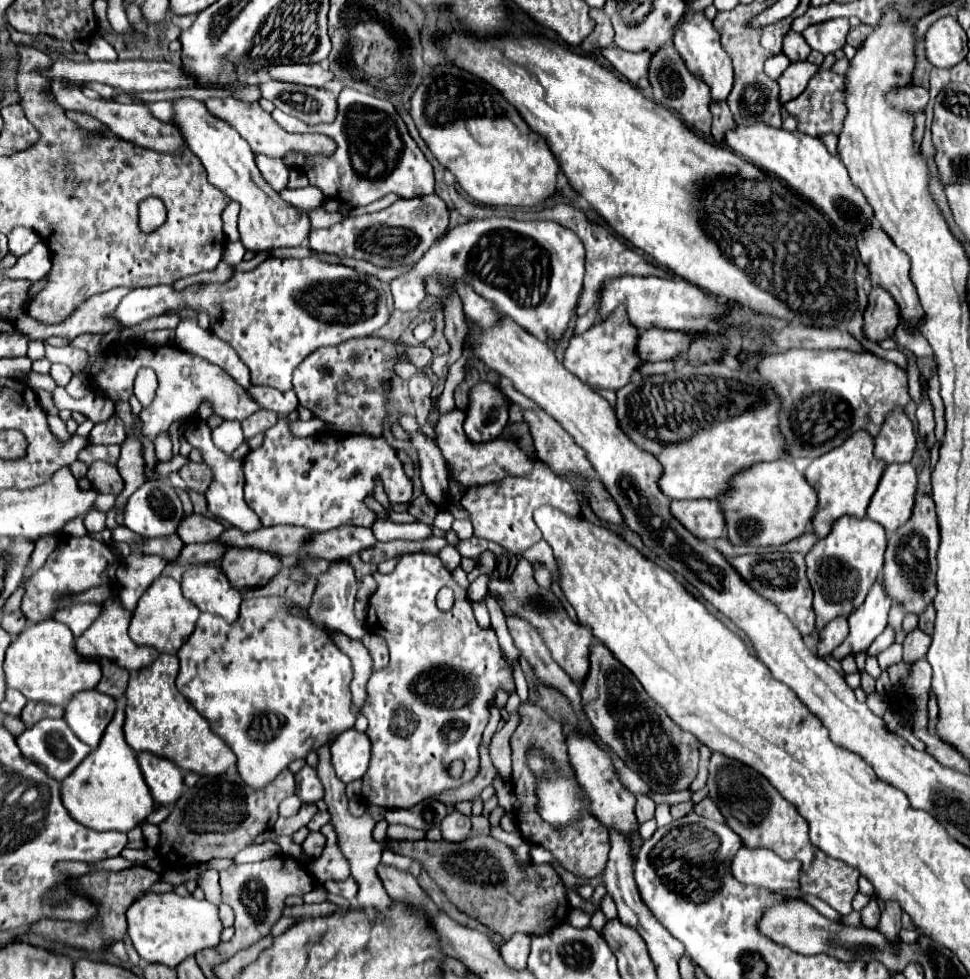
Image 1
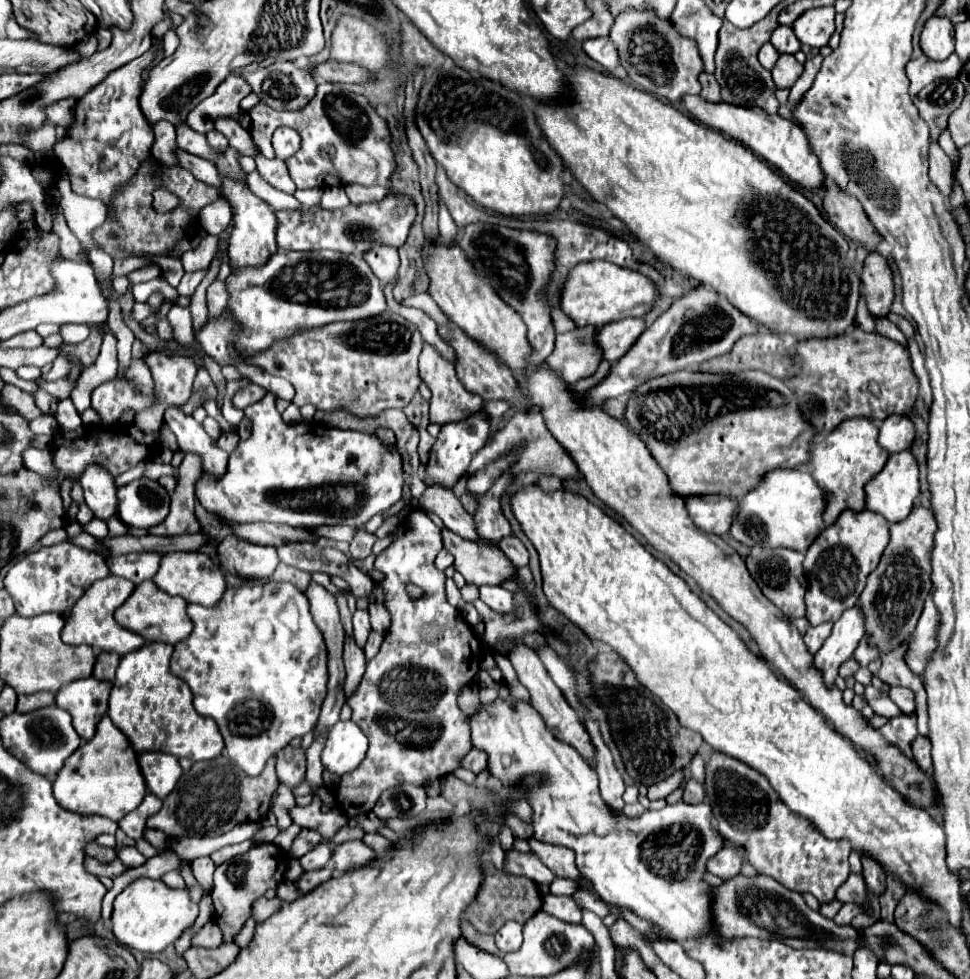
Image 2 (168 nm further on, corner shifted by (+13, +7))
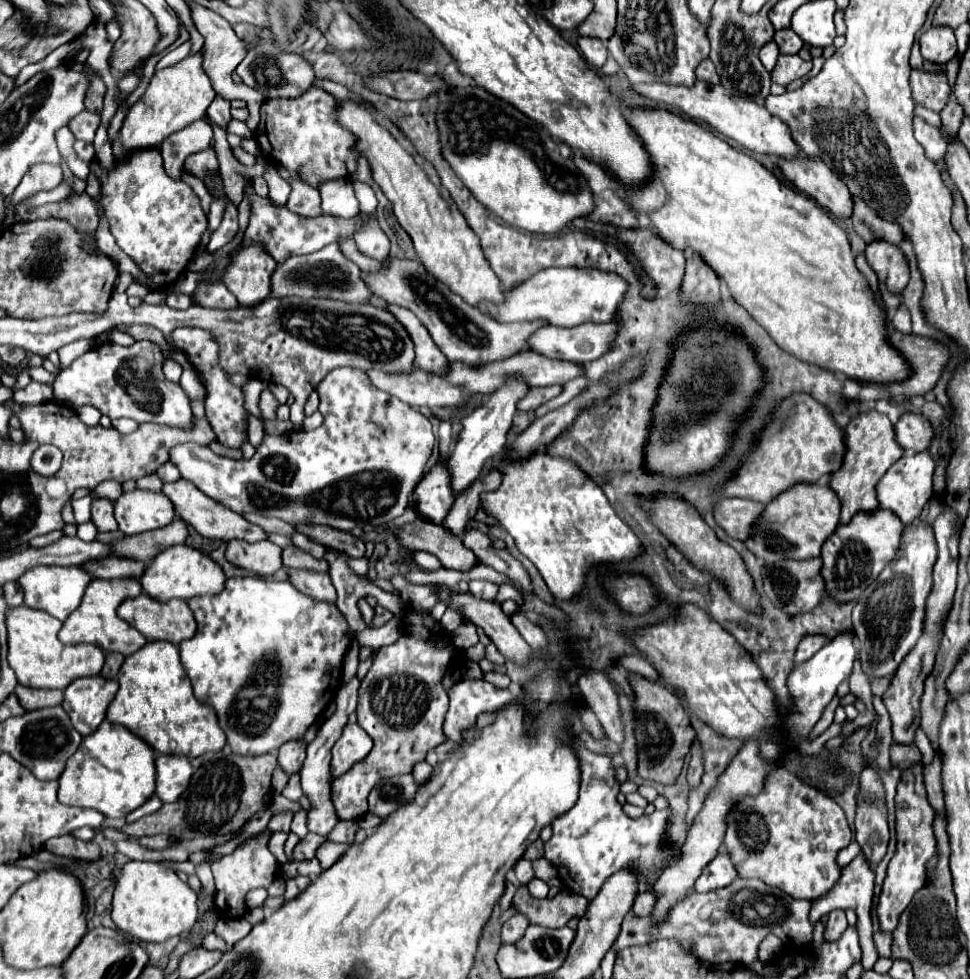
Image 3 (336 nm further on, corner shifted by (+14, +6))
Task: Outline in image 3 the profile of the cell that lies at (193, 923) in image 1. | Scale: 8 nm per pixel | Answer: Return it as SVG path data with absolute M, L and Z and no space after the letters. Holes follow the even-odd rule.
M129 861L115 883L111 919L119 931L143 943L163 943L189 931L197 919L197 895L173 871L159 863Z

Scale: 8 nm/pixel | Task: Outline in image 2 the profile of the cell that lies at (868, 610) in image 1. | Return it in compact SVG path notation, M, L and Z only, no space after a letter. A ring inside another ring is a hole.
M858 606L846 610L838 622L834 622L832 634L824 646L814 654L814 666L822 672L824 684L834 686L840 664L854 656L858 642L864 638L864 618Z

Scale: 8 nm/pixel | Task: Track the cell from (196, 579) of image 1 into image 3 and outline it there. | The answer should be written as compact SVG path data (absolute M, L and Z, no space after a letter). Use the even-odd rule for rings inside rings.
M173 545L165 551L161 551L153 563L147 565L143 577L141 577L141 585L143 591L157 599L157 601L171 601L171 599L193 599L193 597L201 597L201 595L217 595L221 593L221 587L225 583L225 573L223 569L205 553L201 553L199 549L187 547L187 545Z

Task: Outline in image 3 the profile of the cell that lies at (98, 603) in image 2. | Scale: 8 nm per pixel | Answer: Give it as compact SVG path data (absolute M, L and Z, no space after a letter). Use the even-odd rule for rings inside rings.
M93 579L85 591L85 599L73 615L69 615L67 621L63 621L63 627L59 631L59 641L65 645L75 645L75 643L91 643L101 647L105 653L121 653L121 655L131 655L135 653L141 645L145 645L145 637L135 631L129 623L117 617L117 607L127 599L127 597L137 597L141 593L141 583L137 579Z

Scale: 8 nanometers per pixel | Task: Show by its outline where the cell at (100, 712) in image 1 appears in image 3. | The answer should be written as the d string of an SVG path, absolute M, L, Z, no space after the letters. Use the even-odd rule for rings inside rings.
M97 677L75 679L65 689L63 707L73 727L83 735L91 735L105 719L105 709L113 701L119 685L117 681Z

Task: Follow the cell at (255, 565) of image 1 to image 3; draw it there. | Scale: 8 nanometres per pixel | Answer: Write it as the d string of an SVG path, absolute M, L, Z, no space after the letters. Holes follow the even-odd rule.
M233 539L227 543L225 557L229 563L247 569L249 573L259 577L271 577L283 567L281 549L271 541L247 543L247 541Z

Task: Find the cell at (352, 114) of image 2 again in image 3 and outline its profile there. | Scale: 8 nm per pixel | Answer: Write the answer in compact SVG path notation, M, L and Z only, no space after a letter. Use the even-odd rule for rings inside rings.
M311 87L297 99L265 101L261 105L261 123L255 131L255 139L261 147L269 143L271 151L265 151L269 159L297 173L311 187L319 187L319 183L327 179L349 179L357 171L359 151L355 149L355 135L335 119L337 107L339 101L321 87Z

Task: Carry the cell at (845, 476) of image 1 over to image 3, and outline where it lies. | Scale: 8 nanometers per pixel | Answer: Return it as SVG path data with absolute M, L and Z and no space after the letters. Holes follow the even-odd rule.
M877 411L859 413L849 421L849 425L843 429L843 441L845 441L845 455L843 463L837 471L829 475L829 485L841 499L841 523L849 523L851 515L857 511L873 511L879 507L875 485L885 475L885 471L903 455L901 447L897 447L897 441L893 439L893 425L887 419L887 415L881 415Z

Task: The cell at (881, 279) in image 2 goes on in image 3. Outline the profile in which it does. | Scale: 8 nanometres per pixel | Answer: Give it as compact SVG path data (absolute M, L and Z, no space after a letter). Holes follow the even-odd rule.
M875 241L867 245L865 257L869 267L877 273L877 279L885 283L887 291L893 295L901 295L909 281L909 267L901 249L885 241Z

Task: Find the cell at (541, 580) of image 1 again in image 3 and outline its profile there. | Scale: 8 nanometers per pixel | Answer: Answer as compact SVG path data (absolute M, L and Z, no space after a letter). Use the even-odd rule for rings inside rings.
M502 584L499 586L499 591L495 601L501 604L508 599L513 599L518 604L521 604L522 602L520 593L512 585Z

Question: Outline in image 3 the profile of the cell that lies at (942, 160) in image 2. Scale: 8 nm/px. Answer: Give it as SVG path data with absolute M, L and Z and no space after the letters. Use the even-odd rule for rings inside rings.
M915 117L913 121L915 127L915 139L921 143L921 147L925 149L925 155L933 161L933 163L941 163L945 159L945 151L947 151L947 143L941 137L939 129L929 127L929 123L925 123L921 117Z

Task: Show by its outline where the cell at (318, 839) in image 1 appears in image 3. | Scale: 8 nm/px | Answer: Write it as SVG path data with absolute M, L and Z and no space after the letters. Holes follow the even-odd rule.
M309 833L305 839L301 839L301 841L297 843L297 847L293 849L293 857L295 857L297 861L301 861L301 859L313 859L315 853L317 853L317 849L319 849L325 841L327 841L327 837L317 835L317 833Z

